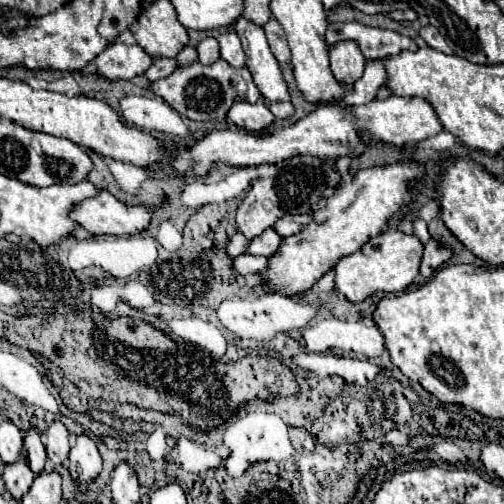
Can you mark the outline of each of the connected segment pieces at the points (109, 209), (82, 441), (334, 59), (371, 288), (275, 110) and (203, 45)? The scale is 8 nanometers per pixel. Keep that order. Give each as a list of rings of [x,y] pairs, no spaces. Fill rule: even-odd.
[[[109,191],[75,205],[71,217],[91,235],[135,235],[151,225],[153,205],[125,205]]]
[[[85,433],[77,435],[75,445],[71,445],[69,473],[75,483],[89,483],[101,473],[101,455]]]
[[[353,41],[337,43],[329,51],[329,63],[335,79],[345,85],[353,85],[365,69],[365,57],[357,45],[353,45]]]
[[[397,229],[383,231],[369,239],[359,251],[343,257],[335,265],[335,291],[351,303],[359,303],[375,293],[399,293],[407,289],[419,275],[421,249],[423,245],[415,235],[407,235]]]
[[[265,101],[265,105],[267,105],[267,107],[271,109],[271,113],[273,113],[275,117],[279,117],[279,119],[287,119],[287,117],[291,117],[291,115],[295,113],[293,105],[291,105],[291,103],[285,103],[285,101],[277,101],[277,103]]]
[[[207,37],[203,39],[199,45],[197,45],[197,61],[203,63],[203,65],[211,65],[219,59],[219,45],[217,45],[217,39],[215,37]]]

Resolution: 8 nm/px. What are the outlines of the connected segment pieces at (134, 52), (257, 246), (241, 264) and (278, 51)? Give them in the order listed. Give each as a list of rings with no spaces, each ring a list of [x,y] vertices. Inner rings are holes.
[[[113,43],[101,55],[97,55],[85,69],[85,75],[103,75],[107,79],[133,79],[145,73],[153,65],[153,57],[147,55],[137,43],[123,45]]]
[[[267,229],[259,237],[253,237],[245,249],[247,255],[269,255],[277,245],[281,243],[281,235],[277,235],[275,229]]]
[[[239,255],[239,257],[235,257],[231,261],[231,267],[239,275],[249,275],[249,273],[259,273],[261,269],[265,269],[265,261],[269,261],[269,257],[245,257],[245,255]]]
[[[271,17],[269,23],[263,27],[263,31],[265,31],[265,37],[269,41],[271,53],[275,55],[279,65],[285,67],[289,63],[289,47],[285,45],[285,33],[283,33],[281,25],[277,25],[277,21],[273,21],[273,17]]]

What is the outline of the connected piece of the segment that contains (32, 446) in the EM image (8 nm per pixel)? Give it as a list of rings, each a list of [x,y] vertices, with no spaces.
[[[31,429],[25,435],[25,451],[27,451],[27,463],[31,467],[33,473],[41,473],[45,469],[45,461],[47,461],[47,453],[45,453],[45,445],[41,443],[41,433]]]

